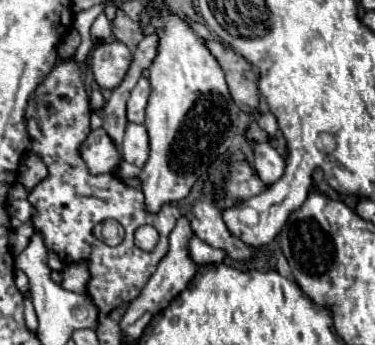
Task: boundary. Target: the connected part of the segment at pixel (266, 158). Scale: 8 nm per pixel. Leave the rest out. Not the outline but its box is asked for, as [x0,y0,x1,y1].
[254,143,286,187]

